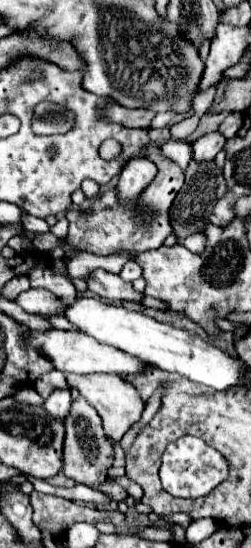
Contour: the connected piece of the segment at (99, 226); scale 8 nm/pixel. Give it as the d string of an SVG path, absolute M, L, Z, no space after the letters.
M156 146L148 148L146 158L150 158L158 166L158 176L146 188L146 194L142 194L142 202L138 202L138 206L134 206L134 210L118 210L116 194L114 194L114 190L108 190L104 196L100 196L94 202L90 216L82 218L82 212L70 210L66 214L66 218L70 222L70 230L68 230L66 240L70 242L70 246L76 246L78 250L86 250L86 252L100 254L100 256L112 254L116 250L144 252L144 250L152 250L152 248L162 246L164 238L172 232L168 210L172 206L174 196L178 194L178 190L184 184L184 174L174 162L164 160Z

